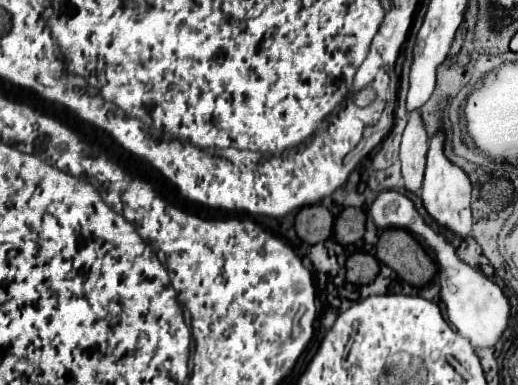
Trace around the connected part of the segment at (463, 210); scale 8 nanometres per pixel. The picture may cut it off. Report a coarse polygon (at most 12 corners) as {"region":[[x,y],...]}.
{"region":[[430,140],[422,204],[456,238],[472,230],[470,180]]}

